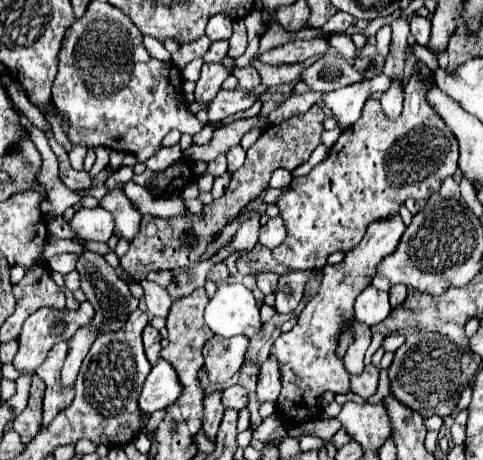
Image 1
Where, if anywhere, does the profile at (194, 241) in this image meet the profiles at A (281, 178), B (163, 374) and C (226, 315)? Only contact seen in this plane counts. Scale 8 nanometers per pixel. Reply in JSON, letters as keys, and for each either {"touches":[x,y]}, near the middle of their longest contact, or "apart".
{"A":{"touches":[274,170]},"B":"apart","C":"apart"}

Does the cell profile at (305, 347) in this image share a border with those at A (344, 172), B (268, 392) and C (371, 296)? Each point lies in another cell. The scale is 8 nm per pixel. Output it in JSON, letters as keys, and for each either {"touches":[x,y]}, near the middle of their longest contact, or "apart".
{"A":{"touches":[367,227]},"B":{"touches":[279,376]},"C":{"touches":[354,299]}}

